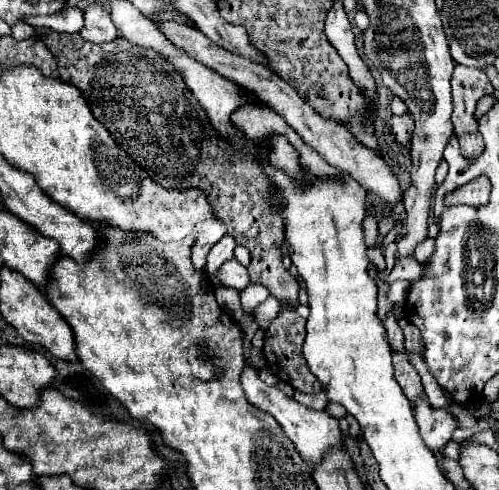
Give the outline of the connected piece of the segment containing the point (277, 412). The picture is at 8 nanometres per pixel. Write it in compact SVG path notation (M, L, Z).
M249 324L247 328L243 329L245 368L243 368L243 372L241 372L241 386L243 386L243 390L245 390L245 396L247 396L247 400L249 400L253 406L257 406L257 408L269 412L269 414L283 426L285 434L293 440L297 452L301 454L301 458L303 458L307 464L311 464L311 466L313 466L313 464L319 464L321 458L323 458L323 454L325 454L329 448L333 448L333 446L343 446L339 422L337 422L333 416L329 416L327 412L317 412L317 410L311 410L311 408L299 404L295 398L285 396L285 392L283 392L279 386L269 386L269 384L265 384L265 382L259 378L259 370L257 370L257 368L251 364L251 360L249 360L251 336L253 336L255 330L257 330L255 324Z

